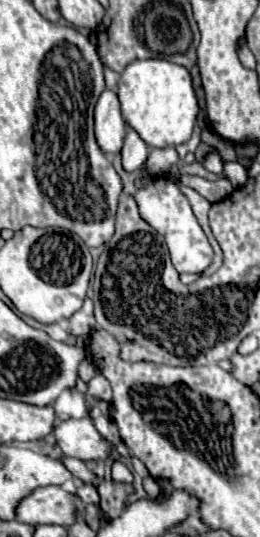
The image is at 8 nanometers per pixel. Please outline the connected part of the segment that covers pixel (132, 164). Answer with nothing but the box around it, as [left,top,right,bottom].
[122,128,148,172]

